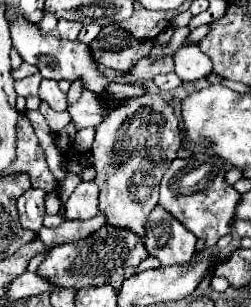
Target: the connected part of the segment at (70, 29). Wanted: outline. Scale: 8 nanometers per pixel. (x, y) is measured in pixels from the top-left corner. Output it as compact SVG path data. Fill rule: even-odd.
M59 19L59 23L57 23L57 35L61 37L61 39L69 39L69 41L75 41L77 39L77 35L79 35L79 31L81 31L81 23L77 23L77 21L67 21L67 19Z

